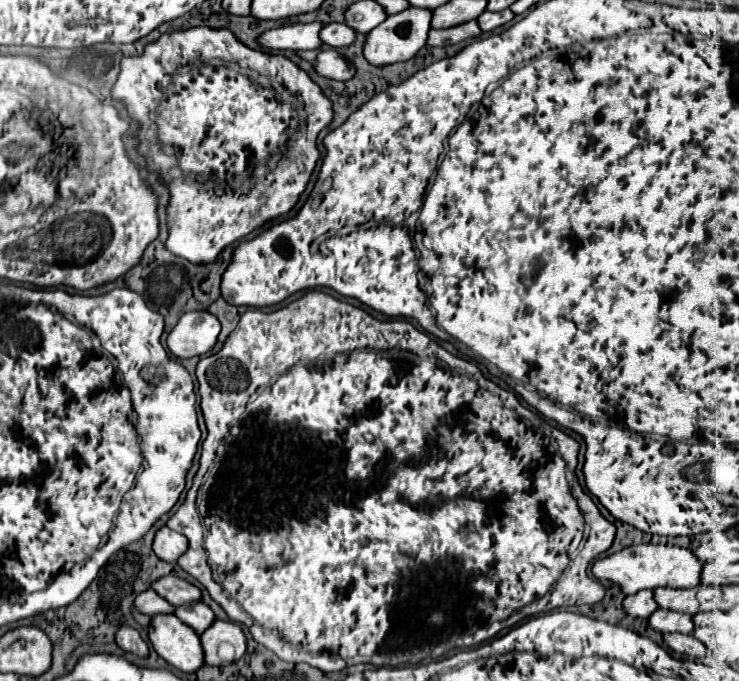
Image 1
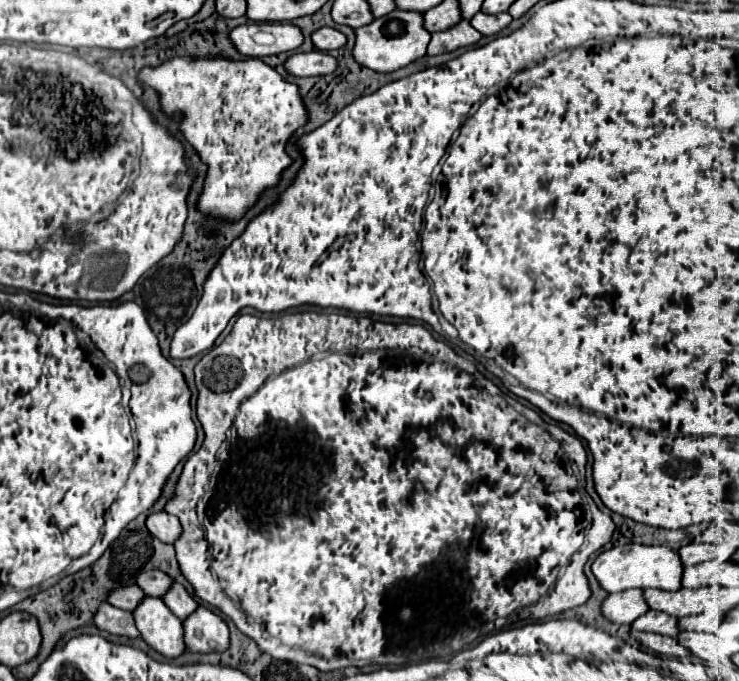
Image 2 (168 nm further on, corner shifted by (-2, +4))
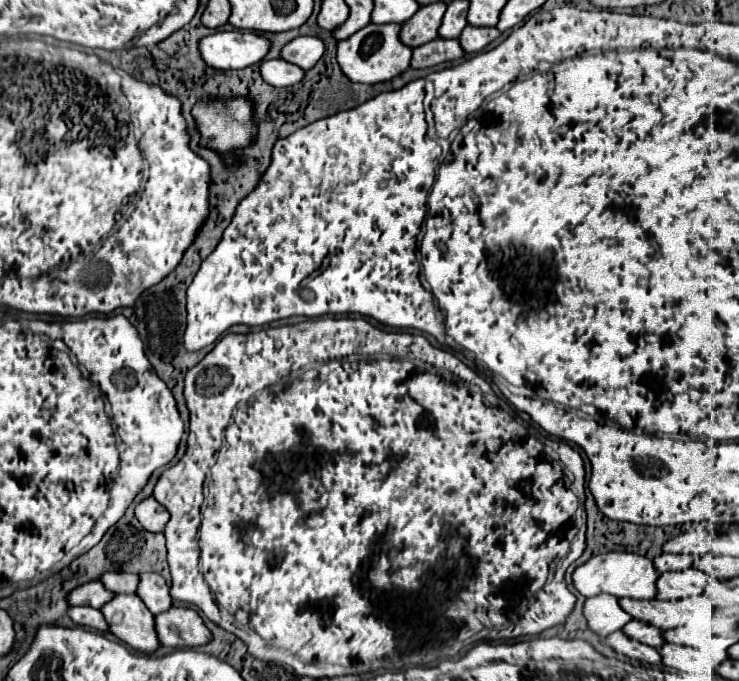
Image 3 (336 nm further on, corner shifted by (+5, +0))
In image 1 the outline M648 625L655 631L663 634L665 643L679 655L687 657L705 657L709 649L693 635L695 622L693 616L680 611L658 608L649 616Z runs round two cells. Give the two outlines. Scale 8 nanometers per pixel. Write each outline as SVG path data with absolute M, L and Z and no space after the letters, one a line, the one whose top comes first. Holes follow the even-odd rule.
M658 608L654 611L649 616L647 623L651 628L661 634L672 632L693 634L693 627L695 627L692 615L663 608Z
M667 633L662 635L664 637L665 643L675 651L674 653L679 653L679 655L687 655L687 657L705 657L709 655L709 649L705 647L705 644L699 639L696 639L693 634L683 634L683 633Z

